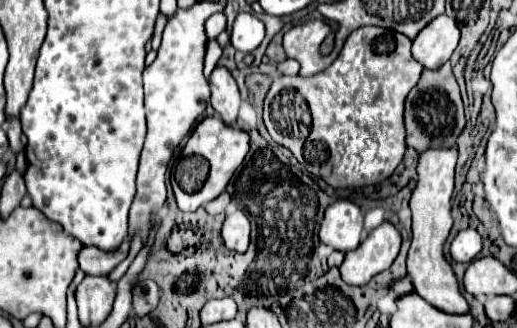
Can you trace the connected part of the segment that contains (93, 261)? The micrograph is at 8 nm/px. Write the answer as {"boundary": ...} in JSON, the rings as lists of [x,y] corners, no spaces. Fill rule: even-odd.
{"boundary":[[[127,240],[115,252],[103,252],[95,246],[87,246],[85,250],[81,250],[77,254],[77,262],[85,274],[109,274],[119,262],[123,262],[127,258],[127,254],[129,254]]]}

